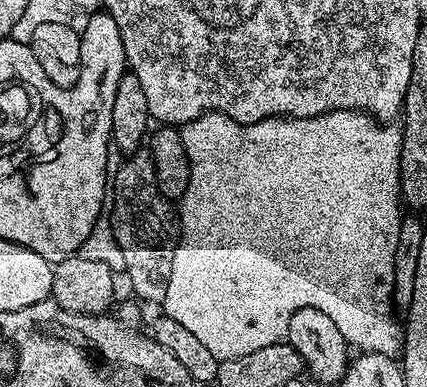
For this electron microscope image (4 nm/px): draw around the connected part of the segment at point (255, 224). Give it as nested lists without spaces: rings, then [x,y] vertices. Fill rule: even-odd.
[[[333,110],[329,114],[319,115],[318,118],[265,118],[261,122],[252,122],[246,126],[241,122],[231,120],[225,114],[210,112],[200,114],[195,120],[180,127],[183,148],[187,148],[187,160],[191,164],[191,180],[187,184],[187,192],[179,199],[179,241],[175,256],[171,260],[171,280],[167,284],[169,309],[163,314],[175,320],[176,323],[183,324],[192,335],[196,335],[196,338],[200,339],[200,342],[211,352],[211,356],[217,358],[218,363],[235,360],[239,356],[247,356],[250,352],[259,352],[259,348],[271,348],[271,344],[286,341],[289,336],[291,316],[295,316],[295,312],[299,308],[319,308],[319,312],[327,312],[327,316],[331,316],[331,320],[335,320],[335,324],[344,329],[347,341],[354,351],[397,358],[403,350],[403,326],[399,318],[397,322],[399,314],[393,305],[393,285],[395,284],[395,248],[399,248],[399,228],[403,217],[403,203],[401,200],[401,130],[395,127],[396,125],[393,124],[378,124],[369,115],[362,114],[359,110]]]

